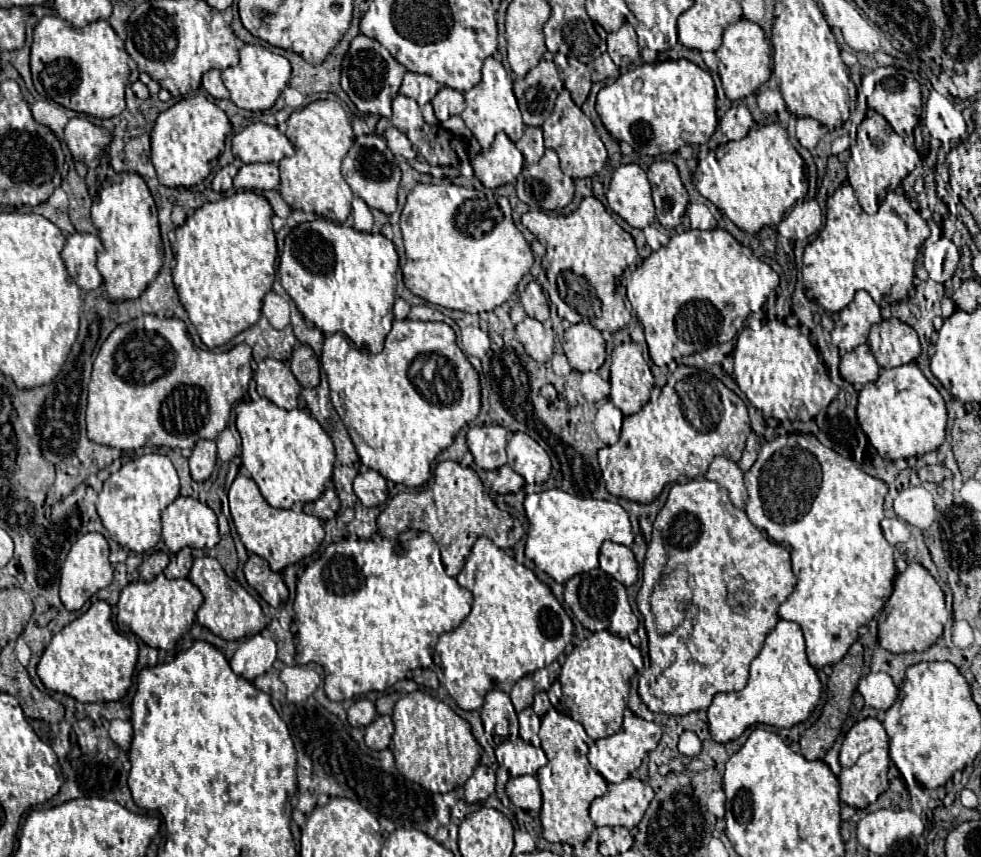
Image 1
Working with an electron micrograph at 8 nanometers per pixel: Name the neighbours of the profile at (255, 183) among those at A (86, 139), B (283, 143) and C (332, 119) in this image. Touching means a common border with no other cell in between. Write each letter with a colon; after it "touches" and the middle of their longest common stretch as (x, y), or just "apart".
A: apart
B: touches (259, 162)
C: touches (279, 176)

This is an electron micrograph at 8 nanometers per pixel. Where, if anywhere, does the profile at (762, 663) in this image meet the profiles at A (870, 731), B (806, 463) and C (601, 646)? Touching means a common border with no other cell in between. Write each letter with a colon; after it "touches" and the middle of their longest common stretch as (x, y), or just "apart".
A: apart
B: touches (803, 639)
C: apart

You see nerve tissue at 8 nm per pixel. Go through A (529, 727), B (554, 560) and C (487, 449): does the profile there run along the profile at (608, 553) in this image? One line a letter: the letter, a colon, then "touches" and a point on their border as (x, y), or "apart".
A: apart
B: touches (612, 542)
C: apart

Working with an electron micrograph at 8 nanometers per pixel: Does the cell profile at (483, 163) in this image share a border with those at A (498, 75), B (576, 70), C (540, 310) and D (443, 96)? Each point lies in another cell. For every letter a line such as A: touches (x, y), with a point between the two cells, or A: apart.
A: touches (490, 145)
B: apart
C: apart
D: apart

